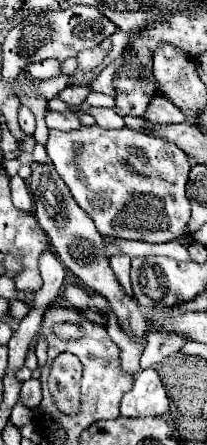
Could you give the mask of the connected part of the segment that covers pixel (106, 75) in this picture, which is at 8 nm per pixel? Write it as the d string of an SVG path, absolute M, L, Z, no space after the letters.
M124 52L116 61L105 67L98 77L92 83L92 91L98 93L104 93L114 97L116 90L113 84L114 76L116 72L124 64L126 58L126 52Z

